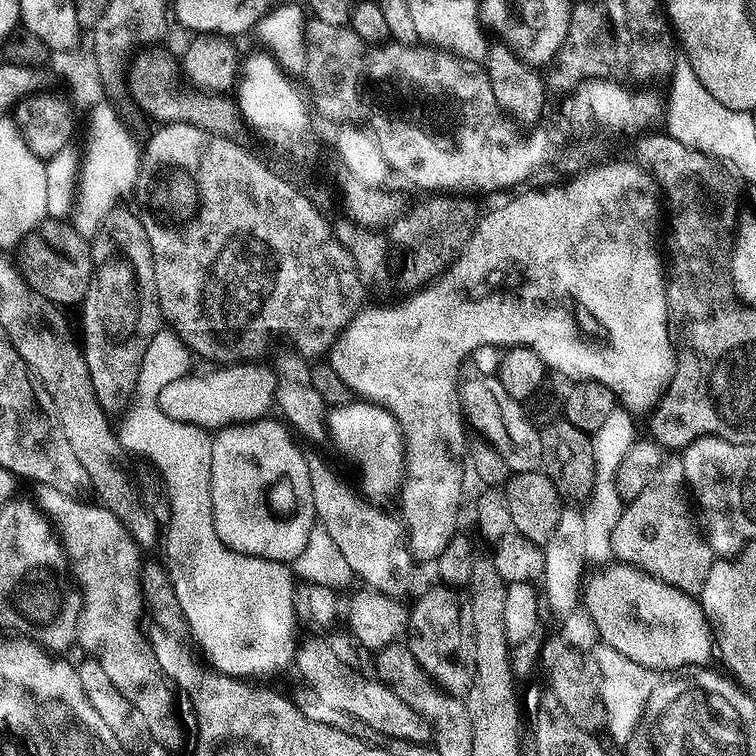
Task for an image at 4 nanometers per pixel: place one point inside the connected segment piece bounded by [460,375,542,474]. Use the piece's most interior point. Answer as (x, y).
(499, 419)

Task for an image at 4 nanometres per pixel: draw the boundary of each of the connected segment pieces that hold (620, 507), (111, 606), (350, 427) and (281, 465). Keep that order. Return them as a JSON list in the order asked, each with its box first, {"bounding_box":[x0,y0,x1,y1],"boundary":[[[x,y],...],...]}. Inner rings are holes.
[{"bounding_box":[582,406,638,557],"boundary":[[[618,406],[614,410],[610,410],[610,415],[603,420],[602,426],[598,426],[598,430],[591,433],[594,446],[594,484],[592,493],[586,498],[585,504],[588,505],[583,505],[582,511],[586,522],[586,542],[589,553],[593,557],[609,555],[614,526],[624,512],[626,502],[618,494],[616,475],[618,465],[622,463],[626,450],[630,450],[630,446],[635,444],[638,439],[636,424],[632,420],[635,420],[633,413],[623,406]]]},{"bounding_box":[35,485,184,750],"boundary":[[[39,485],[35,503],[54,529],[66,557],[71,579],[83,597],[76,639],[87,655],[106,670],[110,682],[146,718],[153,741],[159,747],[175,750],[184,740],[176,717],[173,685],[161,668],[153,641],[144,637],[140,619],[146,616],[144,591],[140,588],[142,549],[132,535],[99,503],[83,504],[83,499],[62,494],[54,486]]]},{"bounding_box":[326,402,404,506],"boundary":[[[349,402],[329,407],[326,412],[326,432],[332,436],[332,444],[360,471],[359,491],[365,500],[380,506],[387,496],[395,497],[404,479],[404,436],[400,433],[396,419],[384,408],[367,402]]]},{"bounding_box":[210,419,318,562],"boundary":[[[272,419],[231,424],[212,436],[210,502],[214,530],[227,548],[244,556],[256,556],[259,560],[291,562],[298,558],[298,554],[302,554],[306,542],[310,542],[310,530],[318,521],[314,510],[314,494],[310,490],[308,456],[300,453],[299,446],[292,441],[293,433],[279,419]]]}]

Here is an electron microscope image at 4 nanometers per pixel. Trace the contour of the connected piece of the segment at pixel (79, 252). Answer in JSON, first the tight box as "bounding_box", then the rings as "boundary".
{"bounding_box":[14,218,94,306],"boundary":[[[45,218],[44,221],[40,223],[32,232],[25,234],[23,240],[20,241],[18,247],[15,249],[14,255],[16,255],[16,260],[14,259],[15,267],[18,269],[21,276],[33,288],[38,294],[42,294],[49,302],[57,306],[63,306],[63,304],[76,304],[84,295],[88,292],[88,287],[94,284],[94,276],[92,280],[92,248],[90,245],[89,237],[78,234],[78,230],[73,228],[71,223],[65,222],[63,219],[51,219]]]}

